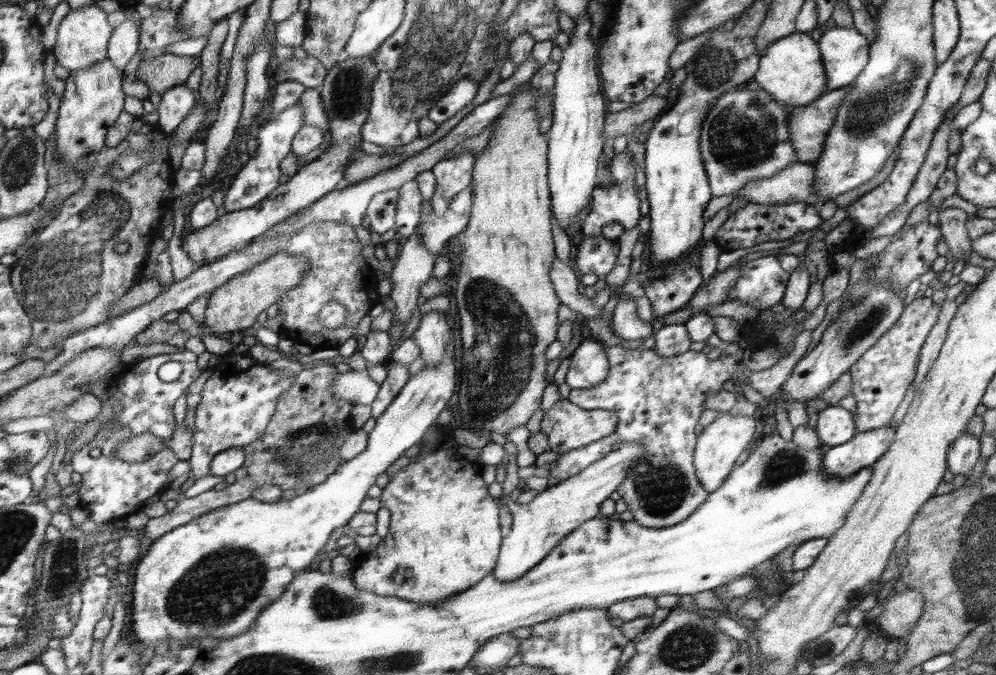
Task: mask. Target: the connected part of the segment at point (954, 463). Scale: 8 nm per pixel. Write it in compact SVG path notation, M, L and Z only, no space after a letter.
M964 431L954 443L947 454L948 470L952 475L968 476L974 468L974 464L980 460L980 439Z

